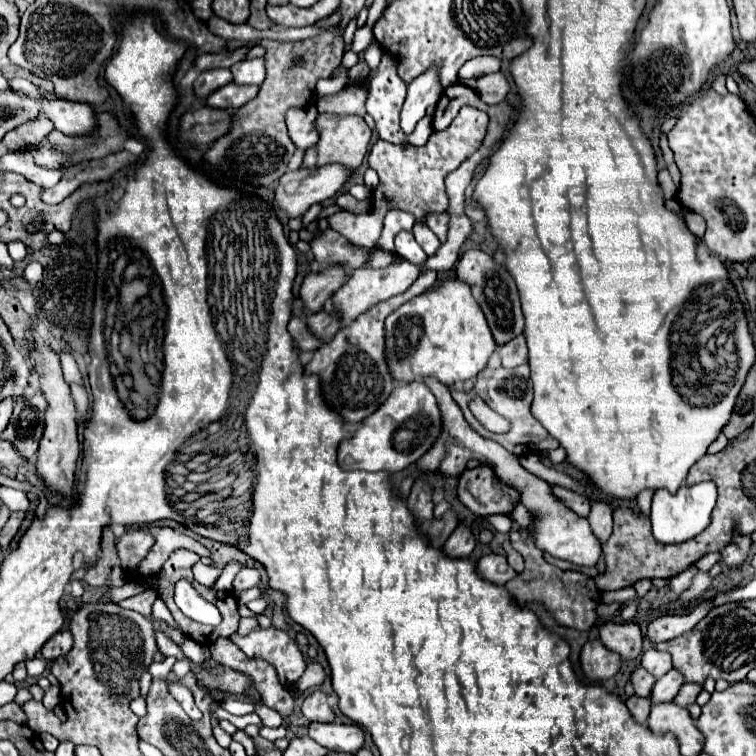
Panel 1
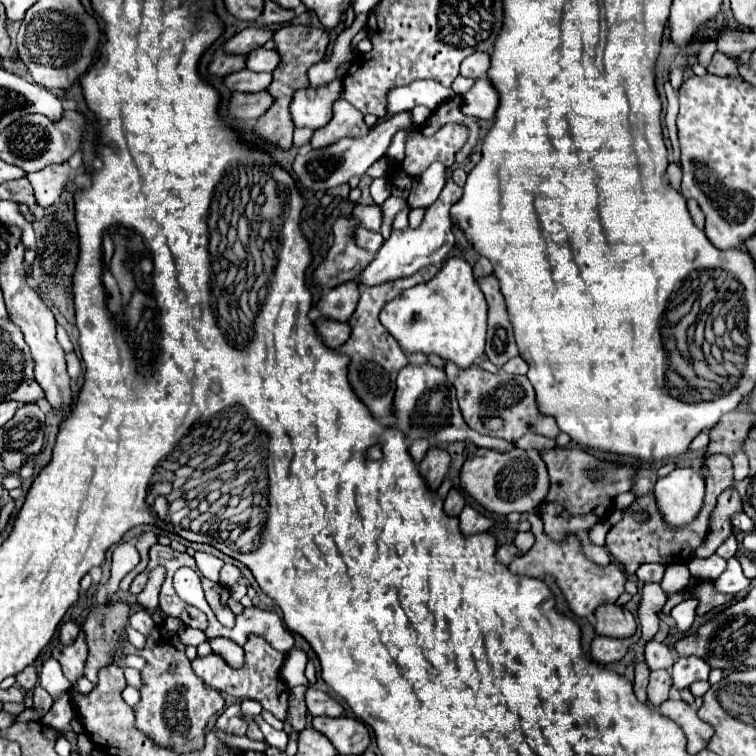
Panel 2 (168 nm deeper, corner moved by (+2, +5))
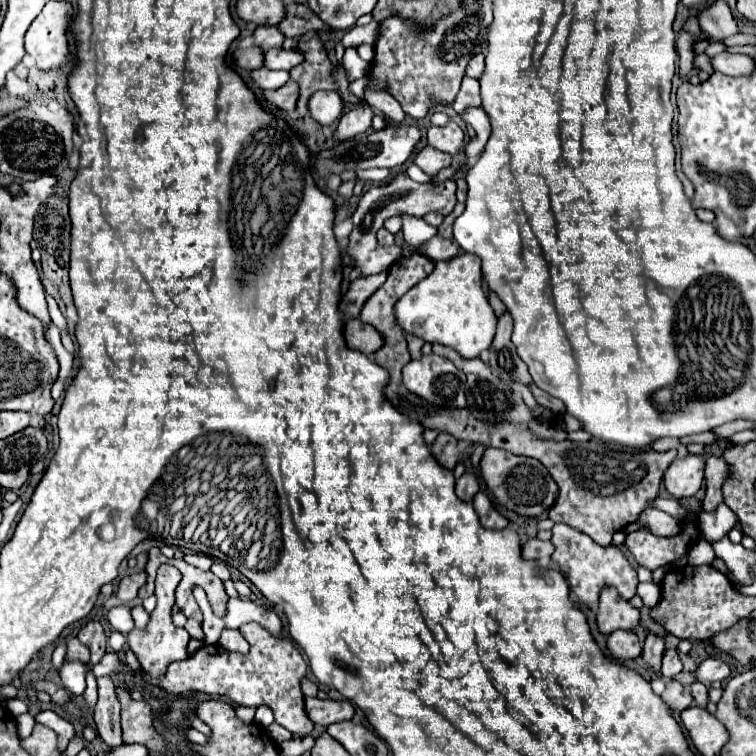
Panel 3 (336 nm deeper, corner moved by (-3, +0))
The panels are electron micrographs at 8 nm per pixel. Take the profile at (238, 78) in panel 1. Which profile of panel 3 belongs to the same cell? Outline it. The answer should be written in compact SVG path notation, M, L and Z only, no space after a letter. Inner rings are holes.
M272 48L264 52L264 66L268 70L290 70L298 66L304 60L304 56L296 50L282 50L282 48Z

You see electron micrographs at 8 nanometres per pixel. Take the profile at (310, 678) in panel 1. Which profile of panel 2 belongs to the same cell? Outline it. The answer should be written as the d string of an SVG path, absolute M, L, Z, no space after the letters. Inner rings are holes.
M293 687L291 689L291 709L289 709L289 725L293 731L301 733L305 729L305 715L307 715L307 707L303 705L303 691L307 687Z

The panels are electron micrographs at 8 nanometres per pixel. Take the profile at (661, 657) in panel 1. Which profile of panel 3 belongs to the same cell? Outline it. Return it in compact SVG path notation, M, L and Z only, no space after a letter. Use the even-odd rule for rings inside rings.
M666 650L662 658L662 676L664 678L674 678L682 670L682 662L678 658L676 650Z

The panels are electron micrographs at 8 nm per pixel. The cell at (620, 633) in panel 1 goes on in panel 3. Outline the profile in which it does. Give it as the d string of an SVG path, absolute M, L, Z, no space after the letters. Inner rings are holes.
M604 588L600 592L600 608L596 622L602 634L612 634L616 630L636 630L640 624L640 612L624 600L616 588Z

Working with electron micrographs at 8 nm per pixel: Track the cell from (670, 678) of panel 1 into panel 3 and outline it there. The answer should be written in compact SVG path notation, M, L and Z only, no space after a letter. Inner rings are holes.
M706 658L696 668L696 680L702 684L712 684L716 680L726 680L730 676L730 668L726 662L718 658Z

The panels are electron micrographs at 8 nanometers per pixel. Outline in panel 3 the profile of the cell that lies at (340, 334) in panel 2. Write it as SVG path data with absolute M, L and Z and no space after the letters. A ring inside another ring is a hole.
M358 318L344 322L344 340L346 340L348 348L360 350L366 356L370 356L372 352L376 352L384 344L382 338L380 338L380 334L376 336L376 330L372 326L362 324Z

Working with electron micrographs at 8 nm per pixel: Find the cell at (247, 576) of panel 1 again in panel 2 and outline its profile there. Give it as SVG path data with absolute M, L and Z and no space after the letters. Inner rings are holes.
M225 563L225 565L221 567L221 571L219 571L219 583L221 583L223 587L227 587L227 589L231 589L231 587L237 583L239 577L241 577L239 569L237 569L235 565L231 565L231 563Z

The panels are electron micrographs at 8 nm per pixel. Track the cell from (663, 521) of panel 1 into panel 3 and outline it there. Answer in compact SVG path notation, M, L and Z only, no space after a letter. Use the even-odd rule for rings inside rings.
M688 454L684 460L674 460L664 472L666 490L676 496L694 496L704 480L704 460L700 456Z

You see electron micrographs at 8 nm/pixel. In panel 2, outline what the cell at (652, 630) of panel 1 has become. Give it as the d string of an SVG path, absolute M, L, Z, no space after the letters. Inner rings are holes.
M731 557L727 561L727 569L715 579L715 589L721 593L739 593L743 589L747 589L751 585L751 581L747 581L747 577L743 577L743 571L739 569L739 561L735 561L735 557Z

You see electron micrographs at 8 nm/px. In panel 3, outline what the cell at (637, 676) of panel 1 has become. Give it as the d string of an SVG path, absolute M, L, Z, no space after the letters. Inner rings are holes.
M674 678L666 680L666 688L662 692L662 700L664 704L672 710L672 712L682 712L684 708L694 704L694 698L690 692L684 690L684 686L680 682L676 682Z

